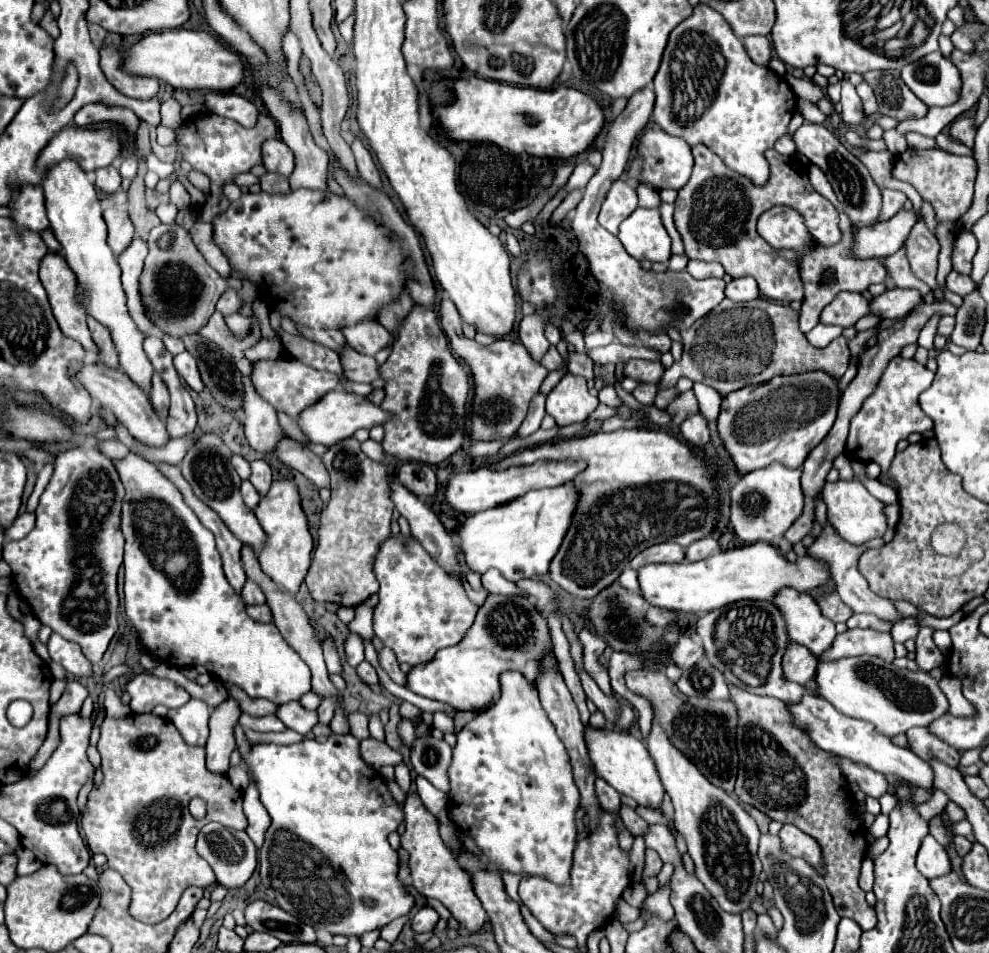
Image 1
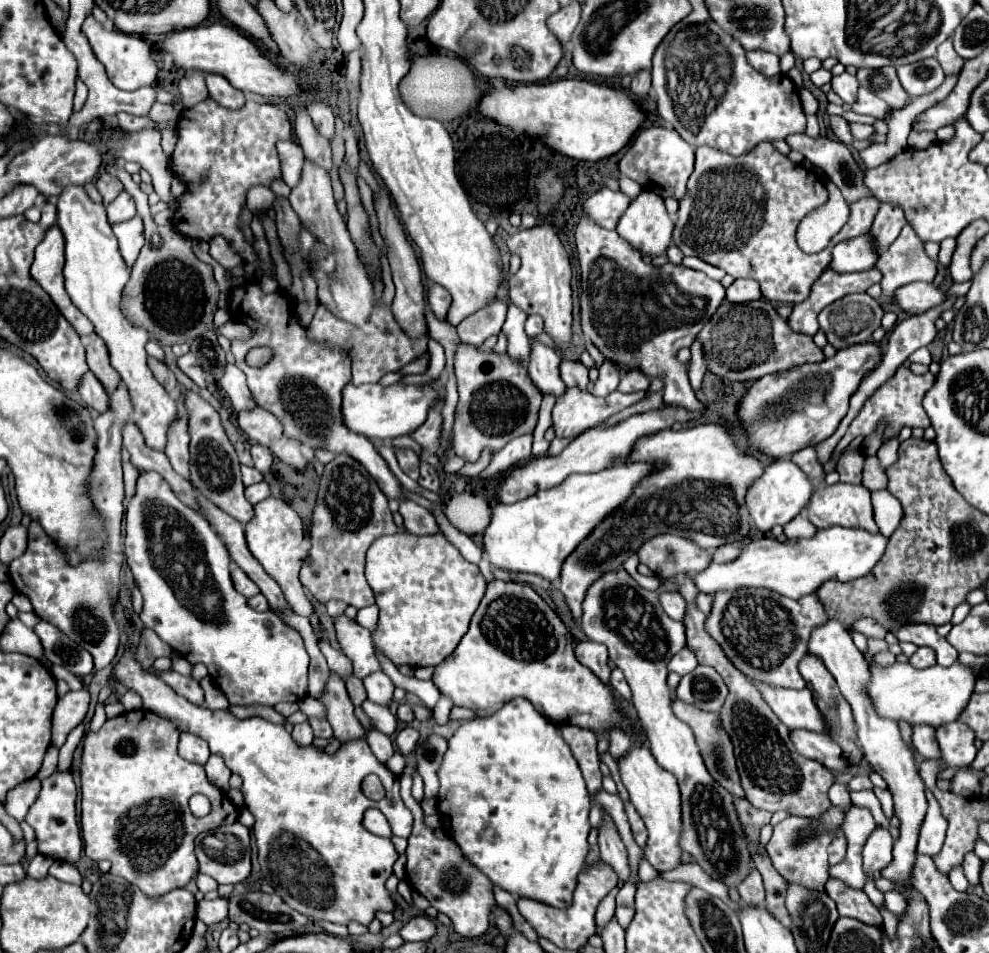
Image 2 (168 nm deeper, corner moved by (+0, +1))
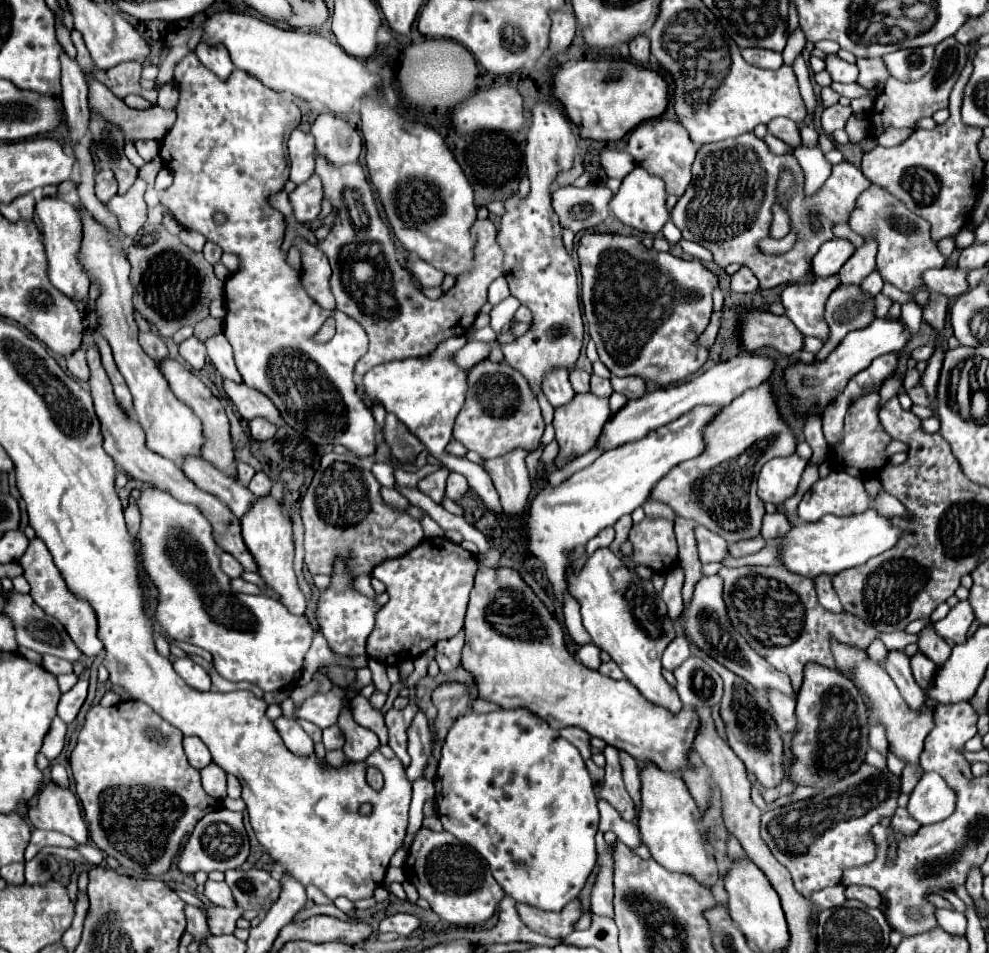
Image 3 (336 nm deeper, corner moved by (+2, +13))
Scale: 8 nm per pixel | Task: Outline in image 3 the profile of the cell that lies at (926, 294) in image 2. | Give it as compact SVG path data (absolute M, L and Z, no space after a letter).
M941 267L941 269L925 271L923 279L931 291L943 293L947 297L959 297L969 289L967 273L969 271L959 269L959 267Z

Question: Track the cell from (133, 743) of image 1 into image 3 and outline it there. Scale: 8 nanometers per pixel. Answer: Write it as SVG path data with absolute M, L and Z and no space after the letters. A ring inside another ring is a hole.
M141 701L91 707L69 763L91 841L139 875L165 873L183 837L215 805L201 787L199 771L187 763L183 733ZM147 727L163 731L167 741L153 743L147 739Z

